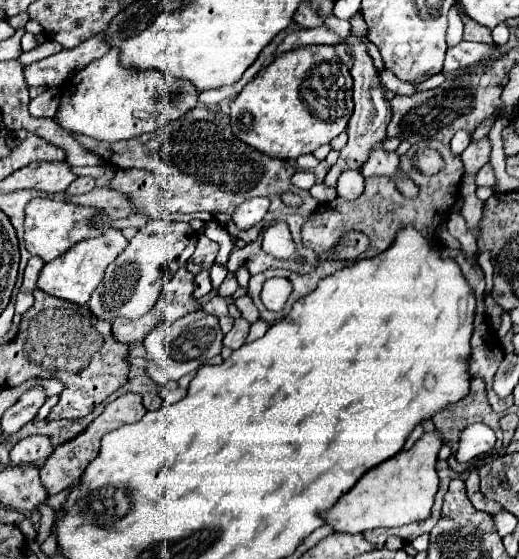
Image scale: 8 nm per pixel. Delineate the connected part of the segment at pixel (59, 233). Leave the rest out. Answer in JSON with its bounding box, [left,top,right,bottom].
[24,198,110,262]

